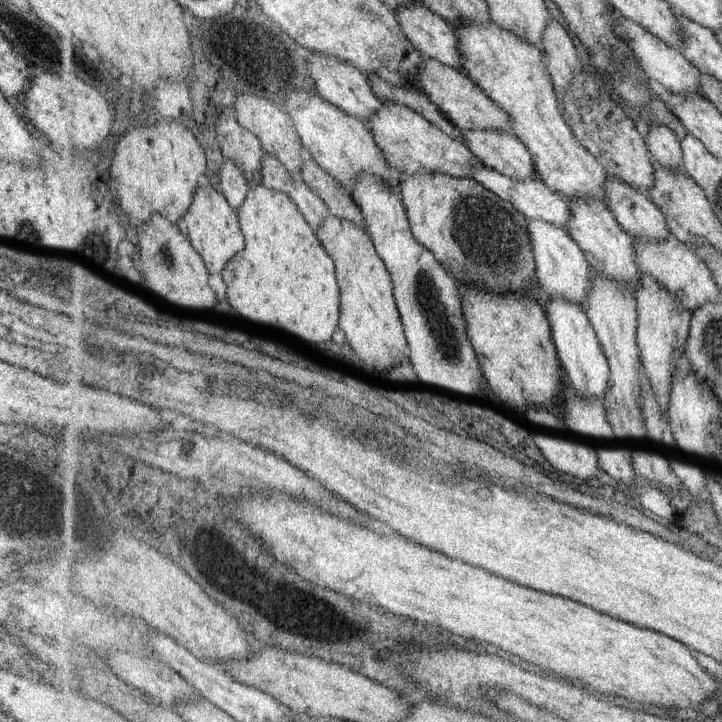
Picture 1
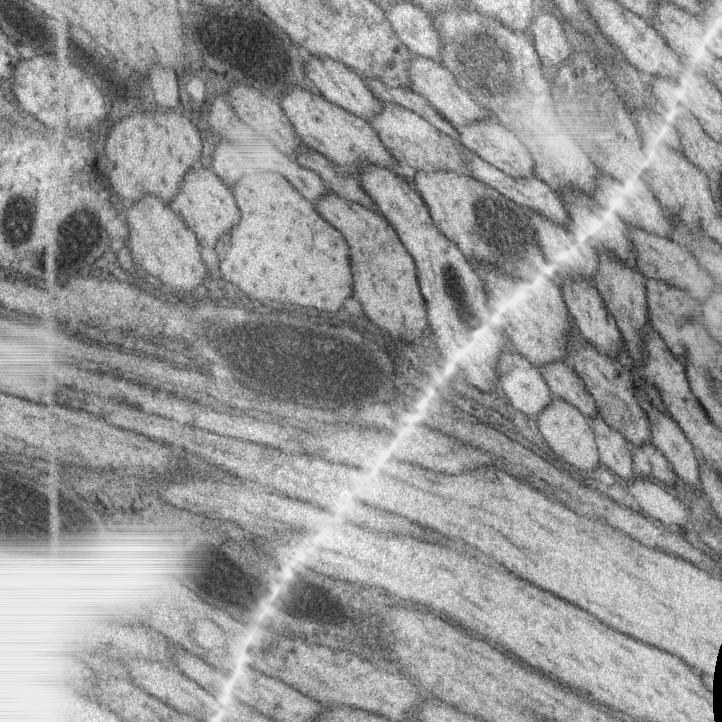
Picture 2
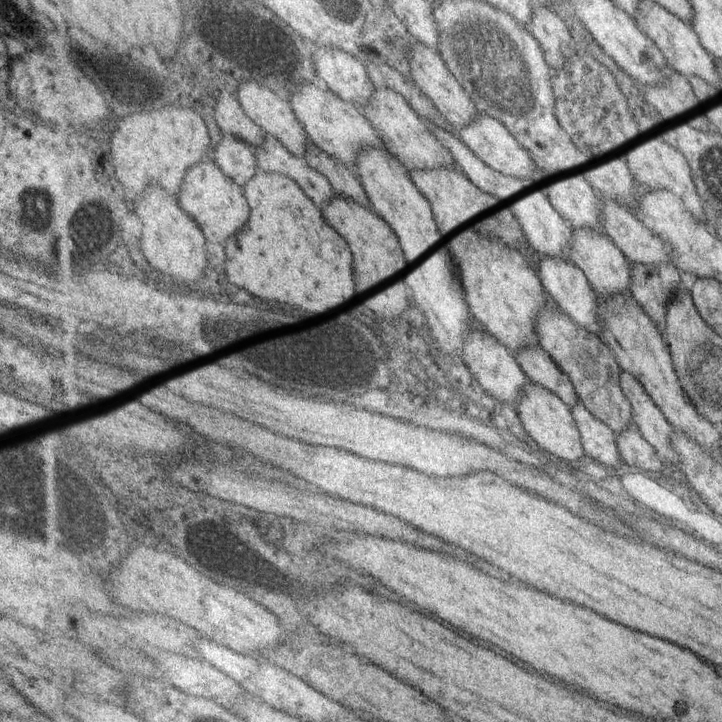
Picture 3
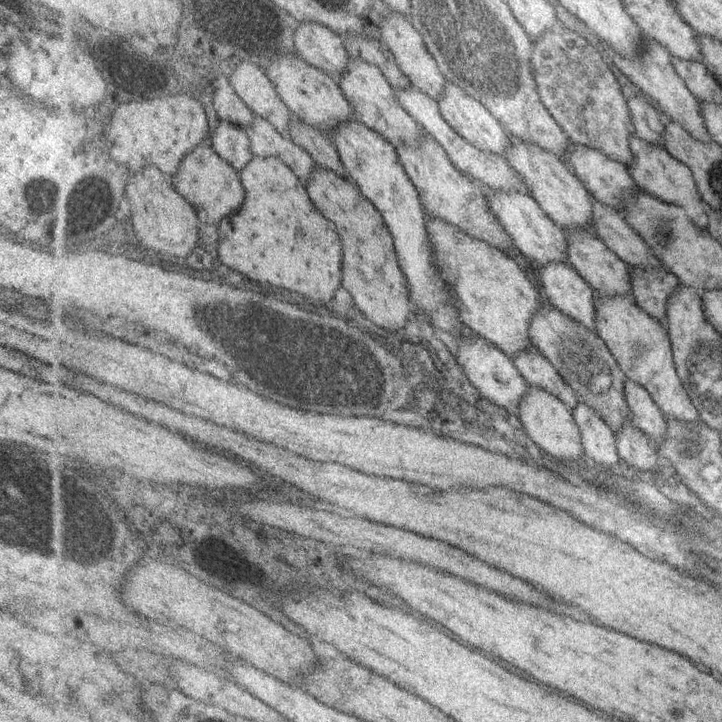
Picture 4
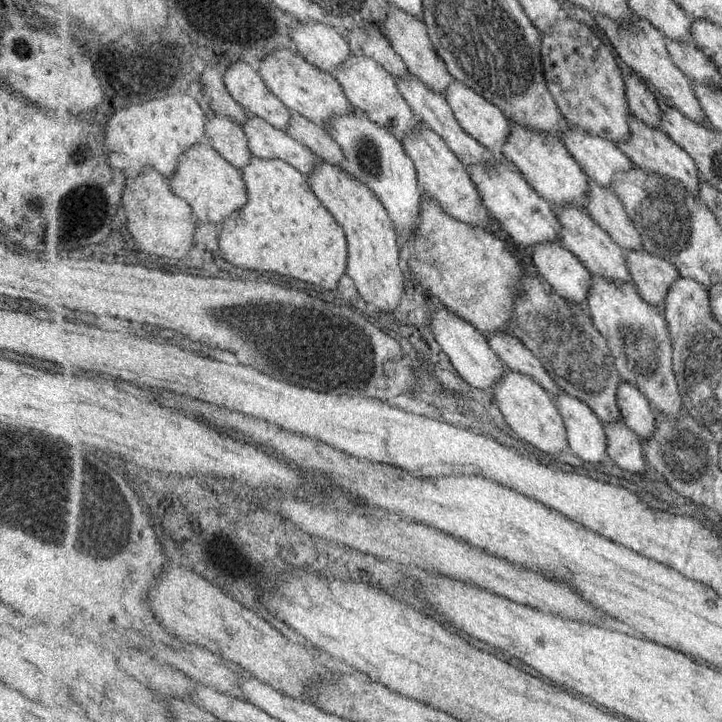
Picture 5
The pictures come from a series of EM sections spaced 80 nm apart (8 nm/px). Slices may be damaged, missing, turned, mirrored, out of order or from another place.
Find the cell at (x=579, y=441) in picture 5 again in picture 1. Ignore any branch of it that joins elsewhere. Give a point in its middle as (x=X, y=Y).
(x=616, y=457)

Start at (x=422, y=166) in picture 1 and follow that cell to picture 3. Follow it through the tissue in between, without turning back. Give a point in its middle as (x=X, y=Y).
(x=402, y=130)

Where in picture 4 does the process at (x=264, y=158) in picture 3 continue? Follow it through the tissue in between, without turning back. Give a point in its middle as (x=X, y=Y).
(x=265, y=141)

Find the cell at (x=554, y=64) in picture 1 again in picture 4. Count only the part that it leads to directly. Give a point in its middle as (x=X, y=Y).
(x=534, y=10)

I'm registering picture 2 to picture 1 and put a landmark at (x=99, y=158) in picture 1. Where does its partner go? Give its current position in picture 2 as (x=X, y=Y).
(x=92, y=145)

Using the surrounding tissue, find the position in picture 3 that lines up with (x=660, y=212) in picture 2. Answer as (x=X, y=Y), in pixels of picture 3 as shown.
(x=646, y=202)

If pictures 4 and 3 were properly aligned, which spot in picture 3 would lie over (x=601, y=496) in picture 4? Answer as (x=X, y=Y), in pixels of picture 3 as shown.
(x=599, y=489)

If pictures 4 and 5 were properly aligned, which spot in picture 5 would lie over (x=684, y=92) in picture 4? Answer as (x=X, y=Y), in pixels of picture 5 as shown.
(x=688, y=85)

